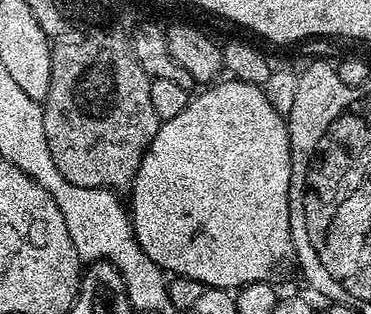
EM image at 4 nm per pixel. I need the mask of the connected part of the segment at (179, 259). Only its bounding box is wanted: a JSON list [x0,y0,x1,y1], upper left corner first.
[130,78,296,290]

